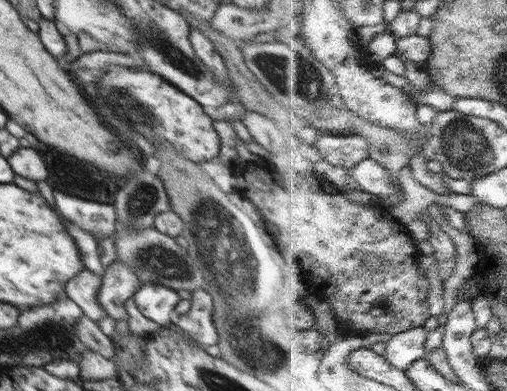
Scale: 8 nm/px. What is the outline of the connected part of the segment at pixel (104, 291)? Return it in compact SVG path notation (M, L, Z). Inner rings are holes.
M115 260L111 266L105 268L102 282L97 291L100 307L115 321L128 320L124 302L140 287L136 274L125 263Z

